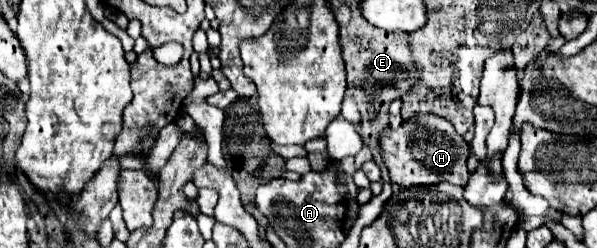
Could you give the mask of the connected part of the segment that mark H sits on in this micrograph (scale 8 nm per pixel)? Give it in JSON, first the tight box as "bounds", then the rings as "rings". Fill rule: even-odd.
{"bounds":[380,114,470,188],"rings":[[[426,114],[406,124],[400,124],[398,130],[386,128],[380,144],[382,158],[390,172],[390,178],[394,184],[402,188],[434,186],[440,182],[464,186],[468,182],[470,174],[466,170],[466,160],[470,156],[470,146],[460,134],[456,134],[454,126],[444,118]]]}

